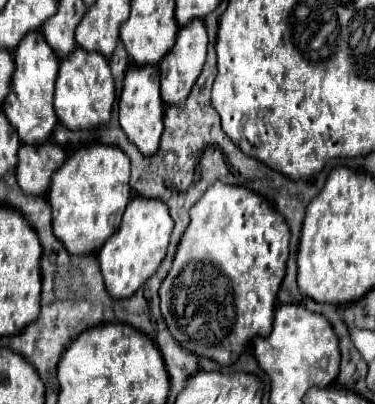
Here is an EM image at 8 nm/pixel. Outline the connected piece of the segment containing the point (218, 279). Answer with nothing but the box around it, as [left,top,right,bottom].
[159,182,291,366]

